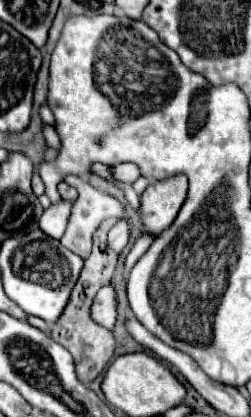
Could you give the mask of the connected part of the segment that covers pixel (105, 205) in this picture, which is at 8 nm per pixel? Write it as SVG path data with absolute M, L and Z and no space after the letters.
M67 175L64 179L78 190L77 201L71 209L65 235L61 245L77 253L81 259L87 259L91 253L91 237L104 217L125 217L125 207L111 195L97 191L83 177Z

